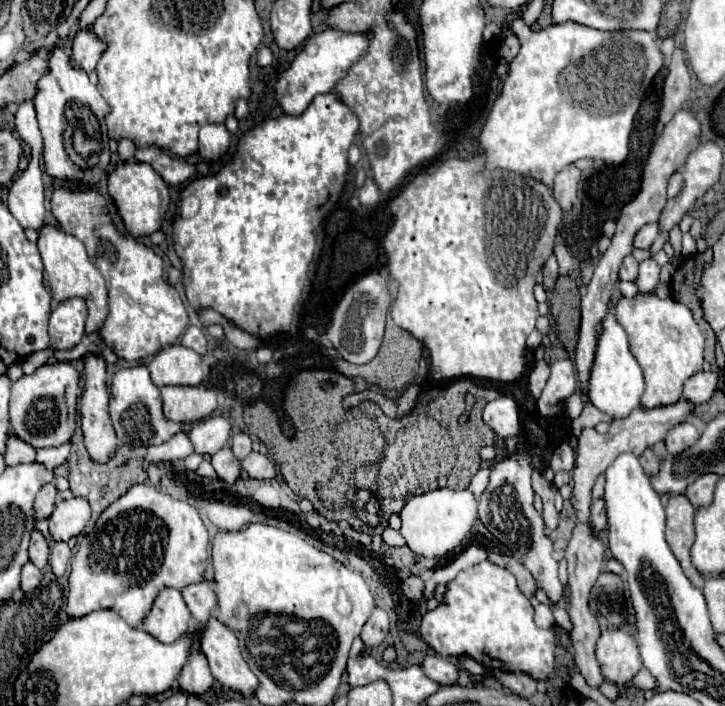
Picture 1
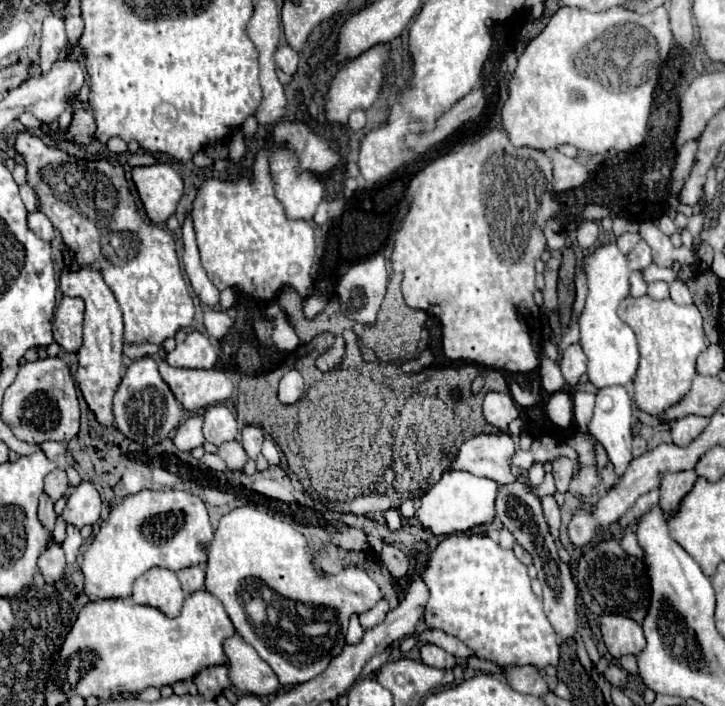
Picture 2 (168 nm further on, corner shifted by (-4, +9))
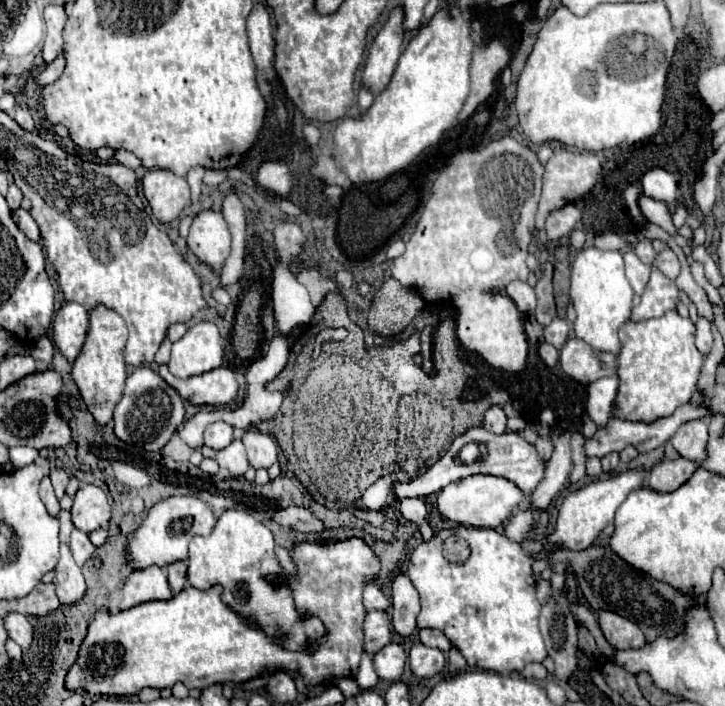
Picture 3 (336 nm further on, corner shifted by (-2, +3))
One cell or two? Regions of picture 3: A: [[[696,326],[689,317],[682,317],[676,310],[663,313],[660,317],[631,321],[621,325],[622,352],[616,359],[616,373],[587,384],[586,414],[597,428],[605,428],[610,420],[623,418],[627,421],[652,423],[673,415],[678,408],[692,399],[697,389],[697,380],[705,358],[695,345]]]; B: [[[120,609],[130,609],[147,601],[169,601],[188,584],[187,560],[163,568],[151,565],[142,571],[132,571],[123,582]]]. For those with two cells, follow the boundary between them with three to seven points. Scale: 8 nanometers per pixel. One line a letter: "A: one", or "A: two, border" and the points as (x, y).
A: two, border (616, 373), (618, 377), (617, 395), (614, 402), (614, 414), (616, 416)
B: two, border (165, 568), (167, 582), (173, 595)

